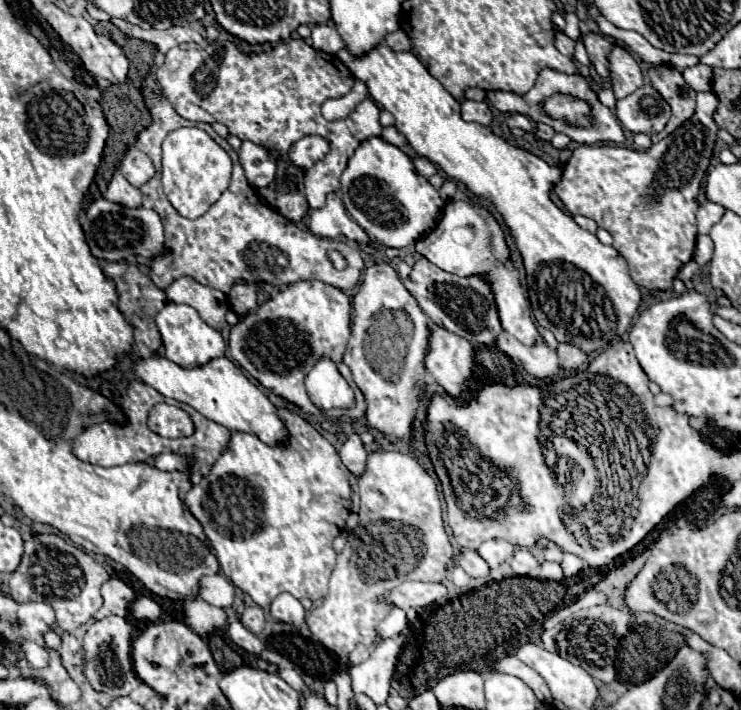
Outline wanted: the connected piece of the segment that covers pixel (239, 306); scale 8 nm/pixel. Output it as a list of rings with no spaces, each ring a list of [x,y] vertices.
[[[235,284],[229,292],[229,304],[231,310],[237,316],[245,316],[247,312],[257,308],[257,294],[251,284]]]

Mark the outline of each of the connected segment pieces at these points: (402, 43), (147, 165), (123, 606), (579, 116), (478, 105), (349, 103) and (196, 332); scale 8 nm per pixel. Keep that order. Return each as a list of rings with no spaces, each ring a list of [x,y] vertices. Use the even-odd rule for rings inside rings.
[[[395,30],[391,34],[385,36],[385,44],[391,46],[393,50],[411,50],[411,40],[407,38],[407,34],[403,30]]]
[[[131,146],[121,160],[121,174],[133,186],[143,186],[155,174],[155,168],[153,168],[153,162],[149,160],[149,156],[145,152]]]
[[[115,576],[111,580],[103,582],[101,596],[103,596],[103,606],[95,614],[95,620],[101,620],[109,614],[127,616],[129,614],[129,604],[135,600],[135,592],[123,580]]]
[[[553,94],[541,104],[543,112],[555,120],[563,120],[571,126],[587,128],[593,124],[591,106],[581,98],[571,98],[571,94]]]
[[[461,100],[461,116],[467,122],[477,122],[477,124],[491,124],[491,110],[487,108],[485,102],[475,102],[475,100]]]
[[[355,80],[355,86],[349,94],[345,94],[343,98],[329,98],[323,108],[321,114],[327,120],[343,120],[347,118],[347,114],[351,114],[351,110],[355,110],[355,106],[367,98],[367,86],[359,80]]]
[[[167,302],[165,308],[155,316],[155,324],[163,338],[165,356],[179,366],[185,366],[185,368],[201,366],[201,364],[207,364],[211,358],[223,356],[223,352],[225,352],[225,342],[223,342],[221,334],[215,328],[211,328],[207,322],[203,322],[201,316],[197,314],[197,310],[187,304]]]

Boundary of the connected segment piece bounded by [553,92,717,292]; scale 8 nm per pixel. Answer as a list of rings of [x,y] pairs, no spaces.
[[[713,92],[697,94],[697,112],[685,124],[681,124],[673,134],[653,144],[647,152],[629,150],[619,145],[580,145],[573,150],[573,156],[563,168],[561,180],[555,184],[555,194],[565,204],[571,216],[583,214],[597,222],[599,228],[605,228],[613,236],[613,246],[619,254],[629,262],[629,270],[633,280],[651,290],[651,292],[669,292],[673,288],[673,280],[681,266],[685,266],[695,252],[697,238],[697,194],[699,184],[709,166],[713,144],[717,138],[717,124],[713,120],[713,112],[717,108],[717,98]]]

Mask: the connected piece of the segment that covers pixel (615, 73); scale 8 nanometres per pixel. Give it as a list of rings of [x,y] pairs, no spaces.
[[[613,46],[609,56],[609,66],[611,66],[611,84],[617,98],[625,98],[645,84],[639,64],[627,50]]]

